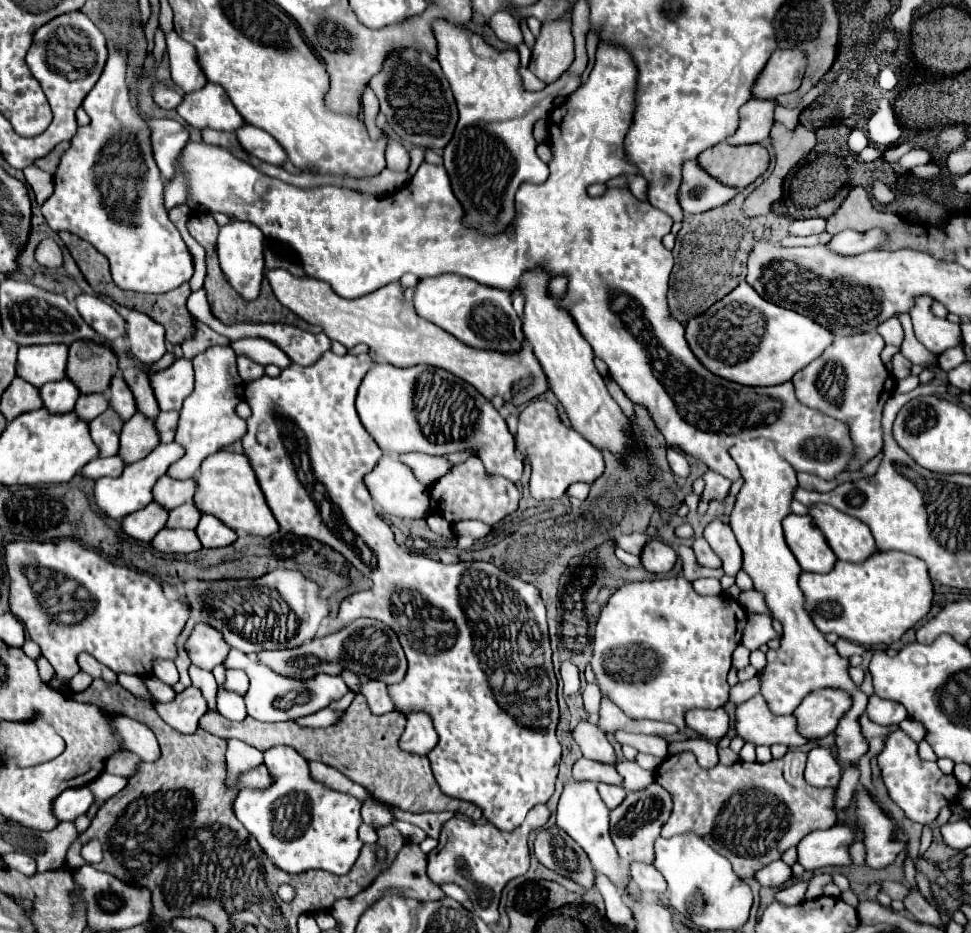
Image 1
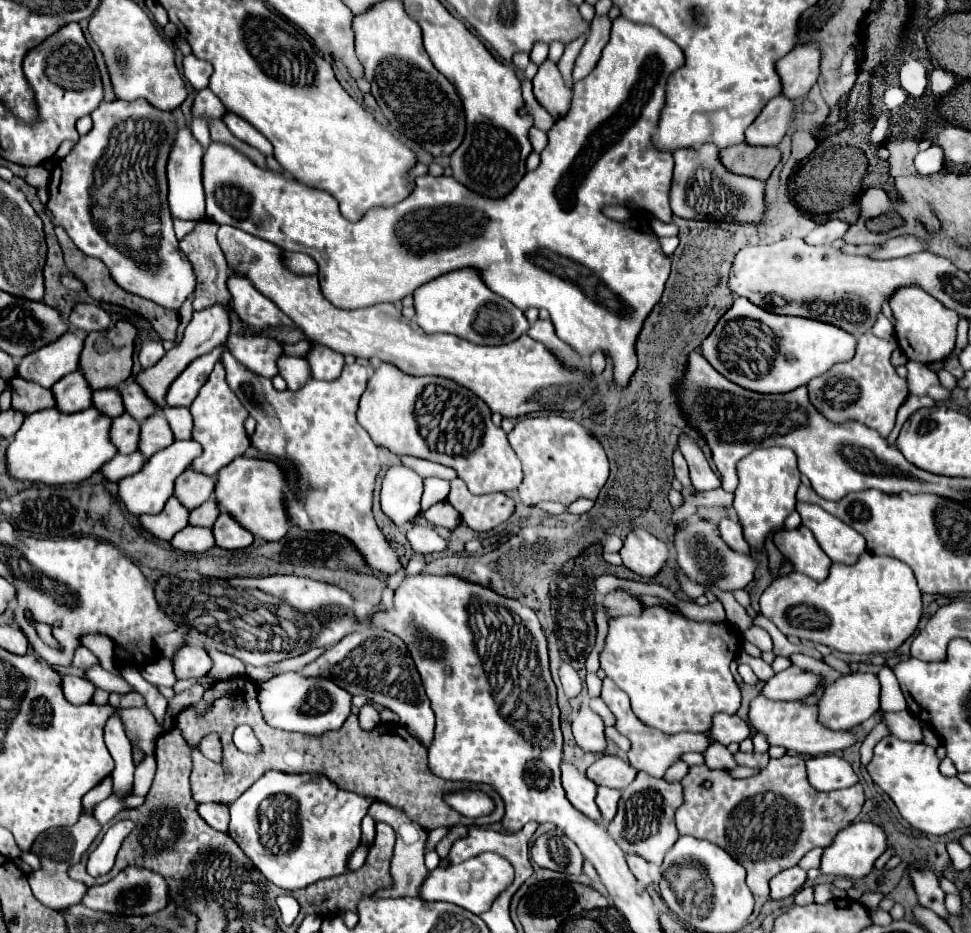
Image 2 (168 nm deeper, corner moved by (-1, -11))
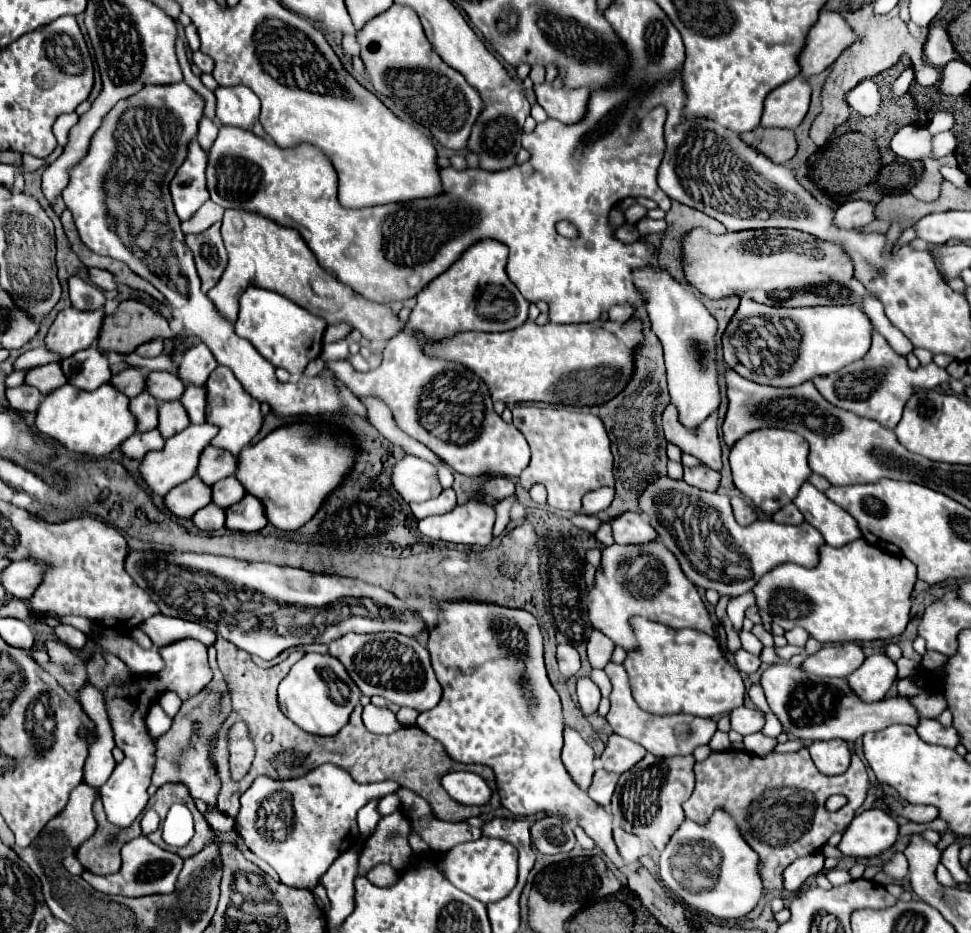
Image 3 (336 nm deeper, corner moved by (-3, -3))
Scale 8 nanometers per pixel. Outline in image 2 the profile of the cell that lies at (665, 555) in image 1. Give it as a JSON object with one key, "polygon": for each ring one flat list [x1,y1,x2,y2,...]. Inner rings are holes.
{"polygon":[[634,528,624,538,620,556,626,568,636,572,638,576,652,578,664,568,668,560,668,544,642,528]]}

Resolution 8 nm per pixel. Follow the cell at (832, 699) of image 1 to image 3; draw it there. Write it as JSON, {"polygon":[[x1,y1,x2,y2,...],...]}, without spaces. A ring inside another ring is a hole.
{"polygon":[[874,654,864,660,864,664,848,676,850,690,862,702,884,700,890,686,896,682,896,664,886,654]]}

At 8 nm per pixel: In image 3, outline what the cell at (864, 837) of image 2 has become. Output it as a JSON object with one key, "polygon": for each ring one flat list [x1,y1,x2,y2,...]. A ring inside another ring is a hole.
{"polygon":[[872,808,854,816,838,844,838,850,842,852,842,856,872,858,888,850,896,842,896,838,896,820,888,812]]}

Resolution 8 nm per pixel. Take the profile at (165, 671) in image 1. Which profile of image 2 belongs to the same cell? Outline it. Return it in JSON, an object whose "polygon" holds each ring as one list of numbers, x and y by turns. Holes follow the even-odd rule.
{"polygon":[[156,660,156,662,140,668,140,674,146,682,150,682,154,686,170,686,172,688,176,682,170,660]]}

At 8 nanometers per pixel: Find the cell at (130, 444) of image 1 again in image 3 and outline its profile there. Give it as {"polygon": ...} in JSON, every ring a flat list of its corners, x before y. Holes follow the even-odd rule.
{"polygon":[[178,400,160,402,160,406,158,406,158,430,160,430,162,438,170,438,188,426,190,426,190,420,186,418,186,412,182,410,182,404]]}

